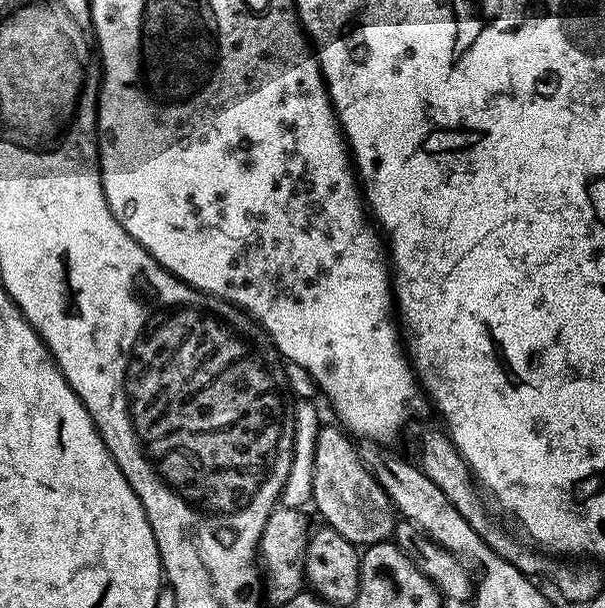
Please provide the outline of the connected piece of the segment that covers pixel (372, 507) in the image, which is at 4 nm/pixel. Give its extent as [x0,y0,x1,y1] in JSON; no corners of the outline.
[312,425,397,548]

